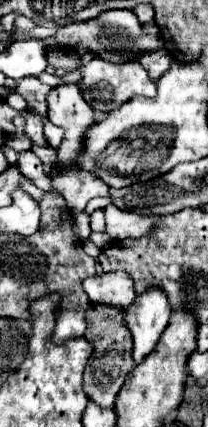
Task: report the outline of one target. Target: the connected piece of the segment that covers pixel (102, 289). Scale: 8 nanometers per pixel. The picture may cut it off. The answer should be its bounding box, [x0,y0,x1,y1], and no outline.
[83,271,135,309]

